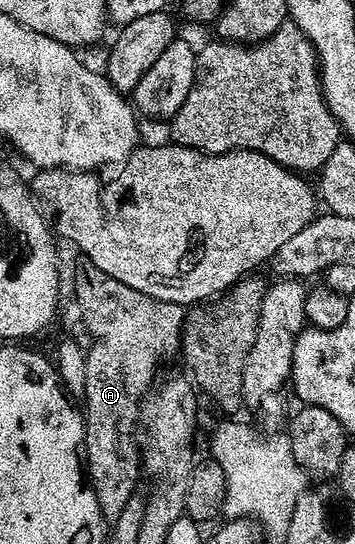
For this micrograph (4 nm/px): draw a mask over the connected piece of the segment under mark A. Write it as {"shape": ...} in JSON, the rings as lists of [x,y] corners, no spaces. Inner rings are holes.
{"shape":[[[89,263],[83,266],[78,273],[78,278],[74,281],[74,289],[78,292],[79,303],[86,305],[82,309],[82,321],[86,324],[87,331],[98,336],[94,341],[94,346],[91,349],[89,347],[85,354],[87,385],[84,396],[84,403],[86,403],[86,409],[84,408],[84,473],[88,478],[90,489],[96,495],[96,503],[100,503],[103,518],[113,523],[120,515],[120,511],[124,511],[128,499],[136,496],[137,489],[134,488],[138,485],[138,473],[140,477],[142,469],[138,434],[140,402],[155,384],[154,372],[157,371],[162,357],[170,357],[173,353],[175,356],[179,352],[182,326],[187,310],[176,303],[157,301],[151,297],[145,297],[142,293],[135,293],[127,285],[119,285],[116,279],[112,279],[112,275],[100,271],[100,267]],[[113,309],[118,312],[118,321],[106,321],[105,313],[110,313]]]}

